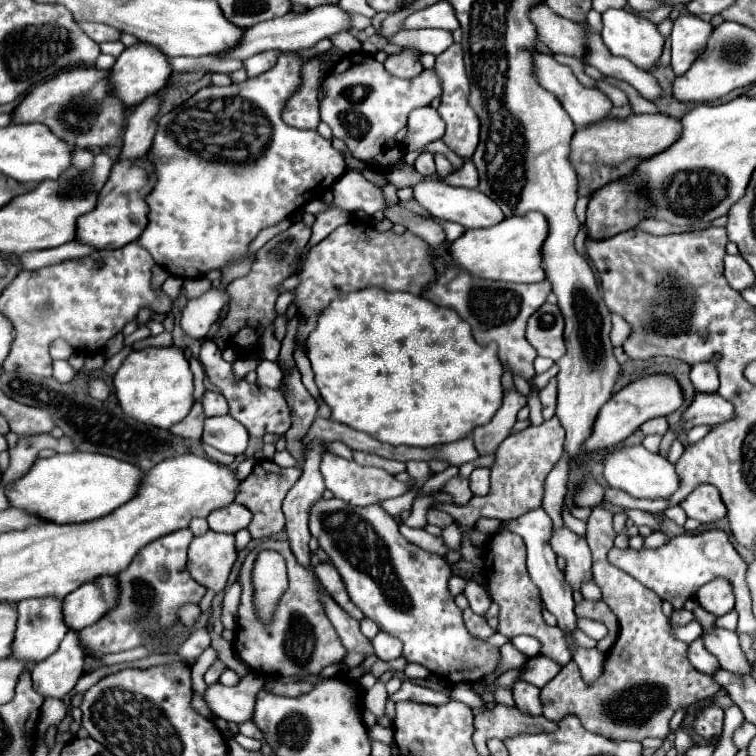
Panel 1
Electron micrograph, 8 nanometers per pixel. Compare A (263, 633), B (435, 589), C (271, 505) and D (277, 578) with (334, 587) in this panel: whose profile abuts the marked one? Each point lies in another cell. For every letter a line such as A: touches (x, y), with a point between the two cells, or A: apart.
A: touches (318, 579)
B: touches (346, 589)
C: apart
D: apart

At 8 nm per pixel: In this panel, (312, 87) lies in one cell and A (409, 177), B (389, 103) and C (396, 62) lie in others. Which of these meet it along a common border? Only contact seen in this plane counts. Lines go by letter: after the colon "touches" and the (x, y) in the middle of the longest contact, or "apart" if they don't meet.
A: apart
B: touches (319, 111)
C: apart

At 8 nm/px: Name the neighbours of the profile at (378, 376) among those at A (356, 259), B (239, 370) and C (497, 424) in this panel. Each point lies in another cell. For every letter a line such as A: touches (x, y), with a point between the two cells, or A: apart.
A: touches (355, 291)
B: apart
C: touches (492, 416)

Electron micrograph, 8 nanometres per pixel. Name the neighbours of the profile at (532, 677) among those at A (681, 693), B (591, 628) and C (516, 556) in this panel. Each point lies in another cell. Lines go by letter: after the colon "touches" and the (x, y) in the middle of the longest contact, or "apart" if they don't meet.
A: touches (551, 679)
B: apart
C: touches (550, 659)

